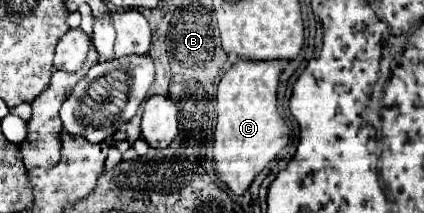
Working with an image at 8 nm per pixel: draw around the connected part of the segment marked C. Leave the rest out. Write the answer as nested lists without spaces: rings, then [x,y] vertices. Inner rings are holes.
[[[239,59],[221,77],[217,85],[217,125],[215,125],[215,149],[213,149],[215,173],[237,195],[243,195],[249,189],[255,175],[261,173],[289,141],[289,129],[277,111],[277,85],[279,85],[281,67],[283,67],[281,59],[271,59],[271,61]]]

